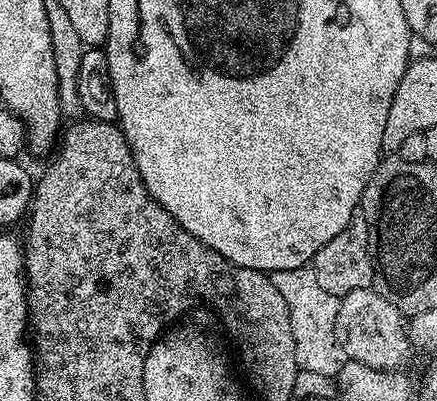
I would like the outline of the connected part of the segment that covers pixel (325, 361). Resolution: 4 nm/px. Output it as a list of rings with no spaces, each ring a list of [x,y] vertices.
[[[312,265],[293,270],[279,270],[270,273],[273,286],[280,291],[289,309],[289,328],[293,337],[294,360],[302,373],[315,376],[336,377],[347,364],[349,357],[337,341],[336,320],[340,309],[340,297],[331,295],[318,285],[316,270]]]

